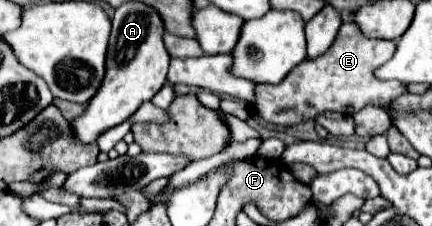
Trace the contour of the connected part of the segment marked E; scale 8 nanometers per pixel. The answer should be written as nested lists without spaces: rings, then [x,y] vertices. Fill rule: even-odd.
[[[344,23],[338,31],[334,45],[316,59],[306,59],[296,65],[282,83],[256,85],[256,109],[260,117],[274,125],[296,125],[306,119],[314,119],[322,111],[340,111],[354,115],[366,105],[386,105],[392,99],[404,95],[408,85],[382,81],[374,77],[374,71],[384,65],[396,51],[394,41],[368,39],[356,23]]]

